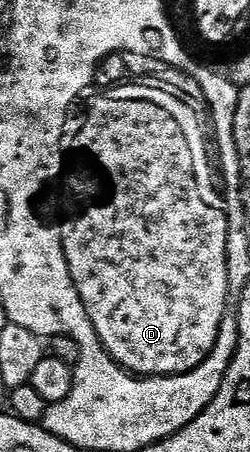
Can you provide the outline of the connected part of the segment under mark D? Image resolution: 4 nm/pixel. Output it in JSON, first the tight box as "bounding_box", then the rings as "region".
{"bounding_box":[61,84,228,376],"region":[[[114,84],[111,90],[103,92],[99,98],[94,98],[90,102],[90,107],[86,110],[86,123],[78,132],[78,139],[74,142],[74,164],[69,165],[68,171],[64,176],[66,182],[66,194],[70,197],[70,211],[66,214],[66,223],[61,223],[62,247],[64,256],[68,260],[70,275],[74,281],[76,292],[80,292],[80,300],[96,328],[99,340],[102,341],[102,347],[113,356],[114,361],[122,367],[123,370],[130,371],[135,376],[165,376],[168,374],[187,374],[189,370],[195,370],[200,363],[212,352],[212,348],[218,339],[220,324],[224,320],[224,308],[228,300],[228,264],[226,263],[226,245],[228,244],[228,215],[226,214],[226,204],[223,195],[218,195],[218,190],[214,187],[214,178],[210,175],[210,158],[206,155],[207,135],[200,132],[199,126],[196,125],[196,116],[192,116],[188,104],[180,104],[178,95],[160,88],[136,88],[129,84]]]}

